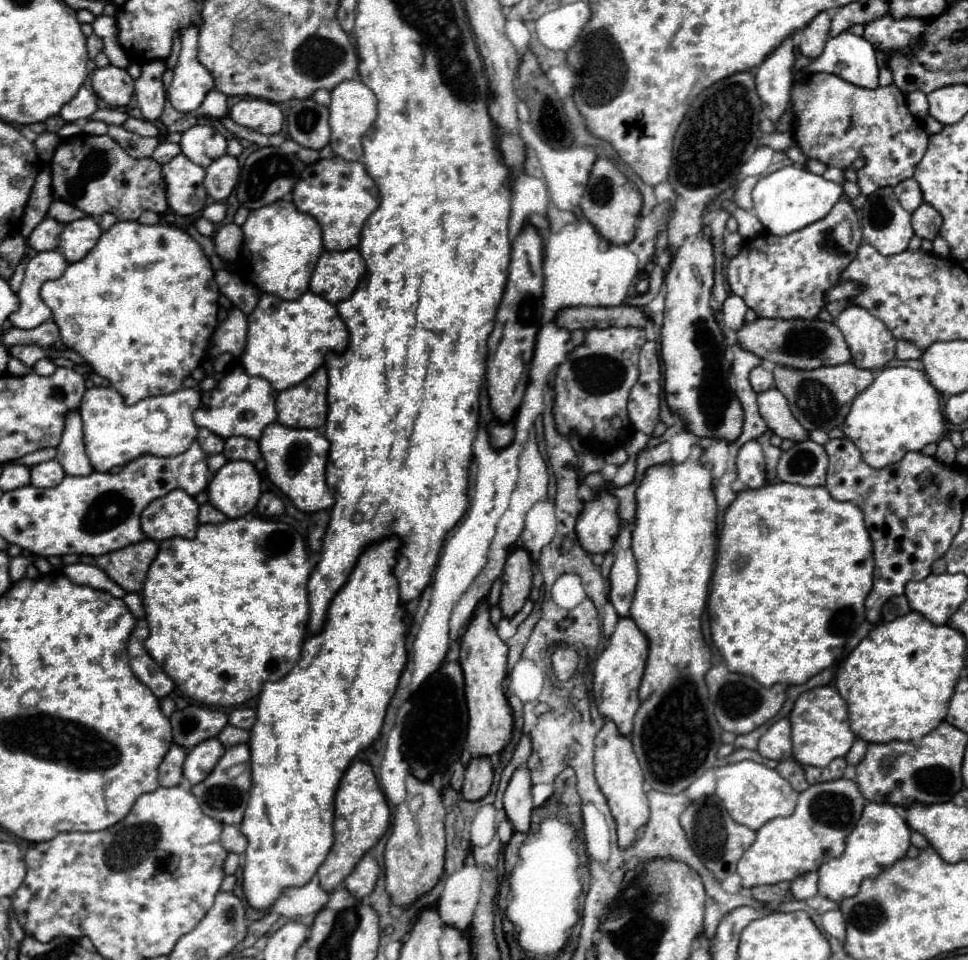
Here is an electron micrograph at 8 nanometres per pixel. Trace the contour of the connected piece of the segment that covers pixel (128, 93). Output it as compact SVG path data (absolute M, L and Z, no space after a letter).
M107 65L95 69L93 73L93 91L101 101L111 107L125 107L133 97L133 79L125 69Z

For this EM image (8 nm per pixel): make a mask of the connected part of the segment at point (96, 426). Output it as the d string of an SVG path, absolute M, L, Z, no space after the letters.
M113 387L87 389L79 411L85 425L85 451L93 469L105 473L141 455L171 457L187 451L197 437L193 411L199 407L199 401L201 393L185 387L167 395L145 397L135 405L127 405Z

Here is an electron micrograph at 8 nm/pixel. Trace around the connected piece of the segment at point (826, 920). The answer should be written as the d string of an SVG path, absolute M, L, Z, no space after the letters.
M827 911L823 915L823 929L831 937L837 937L839 941L843 941L845 939L845 919L843 919L841 911Z

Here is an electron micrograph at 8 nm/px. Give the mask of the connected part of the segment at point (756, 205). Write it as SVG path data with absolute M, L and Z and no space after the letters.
M789 165L757 181L753 189L753 211L769 233L789 235L823 219L831 211L831 207L841 199L841 195L843 187L839 183L827 181L801 165Z

